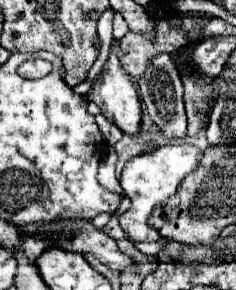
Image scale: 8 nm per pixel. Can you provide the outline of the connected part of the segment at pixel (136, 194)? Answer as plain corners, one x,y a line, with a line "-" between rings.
168,143
160,149
156,149
154,153
138,155
126,163
122,177
120,177
120,185
126,191
126,195
132,199
132,205
126,213
120,215
120,227
126,231
126,235
132,243
142,243
142,241
150,243
150,241
160,239
160,233
148,225
148,217
154,211
154,207
164,205
178,191
182,179
188,173
198,169
202,153
204,151
196,145
186,145
186,143
172,145
172,143

